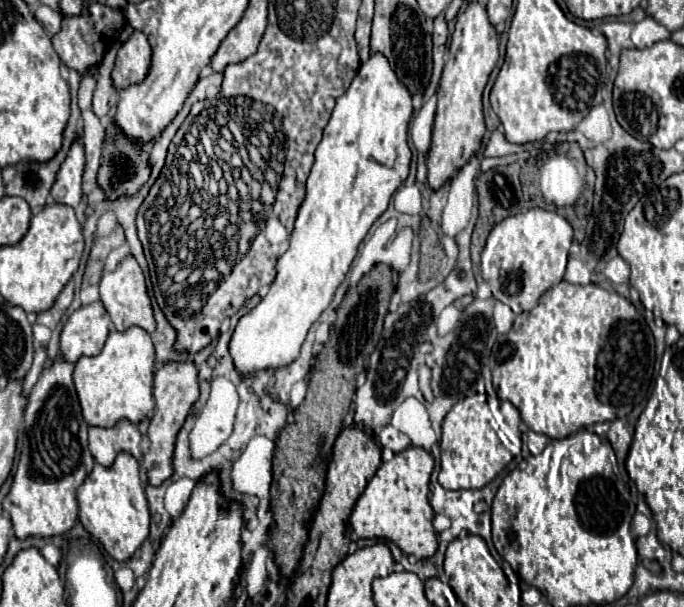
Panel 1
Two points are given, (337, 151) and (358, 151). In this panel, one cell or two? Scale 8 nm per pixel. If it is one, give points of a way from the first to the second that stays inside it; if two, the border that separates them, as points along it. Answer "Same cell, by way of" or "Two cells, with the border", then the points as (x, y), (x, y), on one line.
Same cell, by way of (347, 153)

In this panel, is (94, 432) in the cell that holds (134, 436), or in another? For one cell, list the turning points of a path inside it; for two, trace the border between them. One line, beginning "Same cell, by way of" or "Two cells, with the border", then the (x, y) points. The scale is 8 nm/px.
Same cell, by way of (134, 433)

